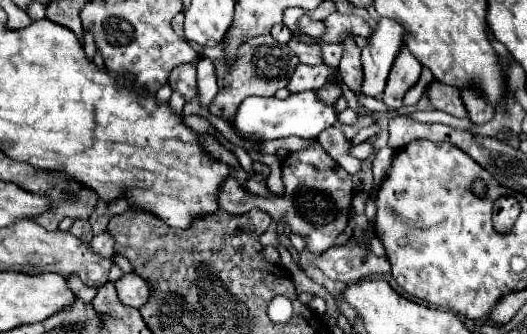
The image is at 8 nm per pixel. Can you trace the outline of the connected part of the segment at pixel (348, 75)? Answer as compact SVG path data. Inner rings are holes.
M348 37L346 41L342 41L344 45L344 55L340 59L340 65L338 65L338 71L340 71L340 79L344 85L348 85L350 91L354 91L356 95L362 93L362 79L364 79L364 73L362 73L362 63L360 63L360 49L356 47L354 39Z

